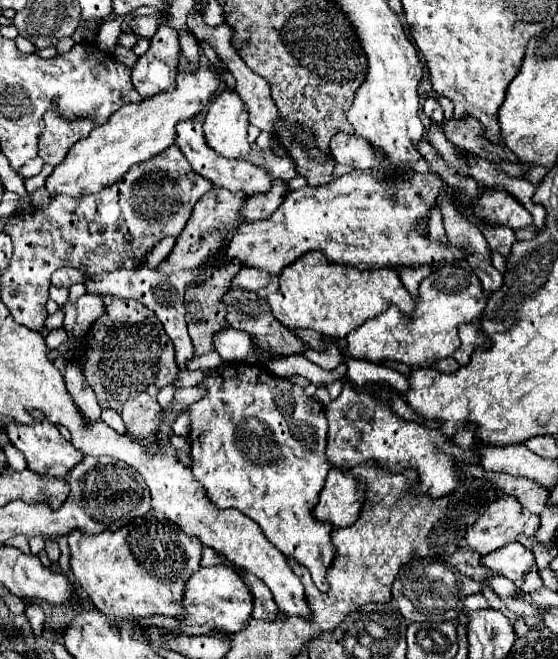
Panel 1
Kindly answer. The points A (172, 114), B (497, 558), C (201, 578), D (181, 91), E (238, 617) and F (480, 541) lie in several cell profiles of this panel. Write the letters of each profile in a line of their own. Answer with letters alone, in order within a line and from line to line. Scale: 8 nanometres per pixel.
A D
B
C E
F

